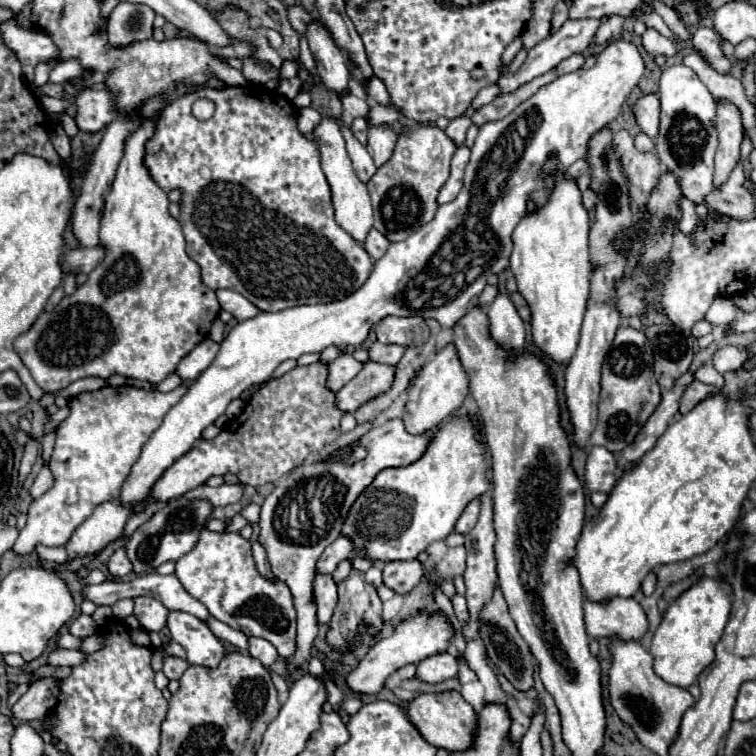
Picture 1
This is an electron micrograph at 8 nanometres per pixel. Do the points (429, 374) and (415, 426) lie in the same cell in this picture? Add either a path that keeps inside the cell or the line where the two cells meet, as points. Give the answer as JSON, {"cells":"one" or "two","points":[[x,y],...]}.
{"cells":"one","points":[[427,400]]}

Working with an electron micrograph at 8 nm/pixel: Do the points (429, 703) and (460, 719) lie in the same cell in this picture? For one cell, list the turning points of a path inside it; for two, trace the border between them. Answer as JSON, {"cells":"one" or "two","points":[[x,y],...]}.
{"cells":"one","points":[[450,721]]}

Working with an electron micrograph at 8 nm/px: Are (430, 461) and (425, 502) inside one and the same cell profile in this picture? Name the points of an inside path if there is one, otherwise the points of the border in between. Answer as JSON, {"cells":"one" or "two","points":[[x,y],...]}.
{"cells":"one","points":[[427,473]]}

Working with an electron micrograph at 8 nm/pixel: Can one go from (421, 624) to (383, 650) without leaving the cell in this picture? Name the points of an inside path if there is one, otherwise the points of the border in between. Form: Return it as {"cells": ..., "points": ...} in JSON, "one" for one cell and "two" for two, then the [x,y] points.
{"cells":"one","points":[[404,639]]}

